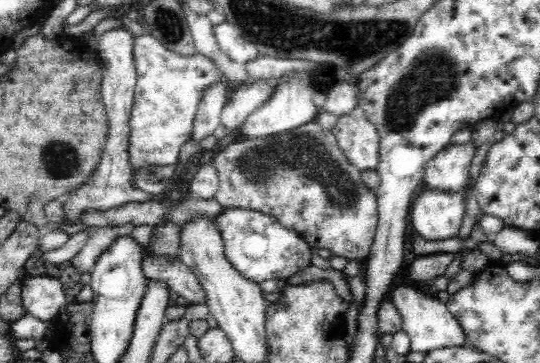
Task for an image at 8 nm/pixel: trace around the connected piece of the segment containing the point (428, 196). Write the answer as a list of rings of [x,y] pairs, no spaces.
[[[423,192],[411,204],[409,220],[413,232],[430,242],[459,236],[465,215],[463,192]]]

